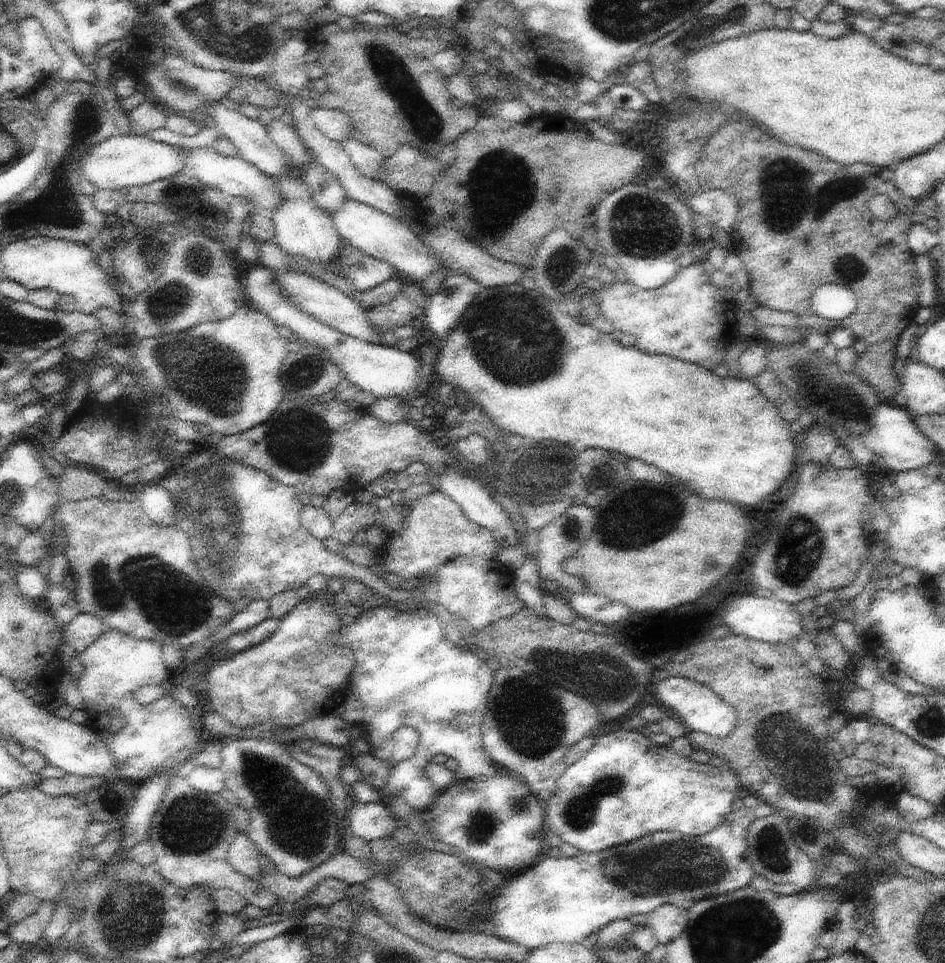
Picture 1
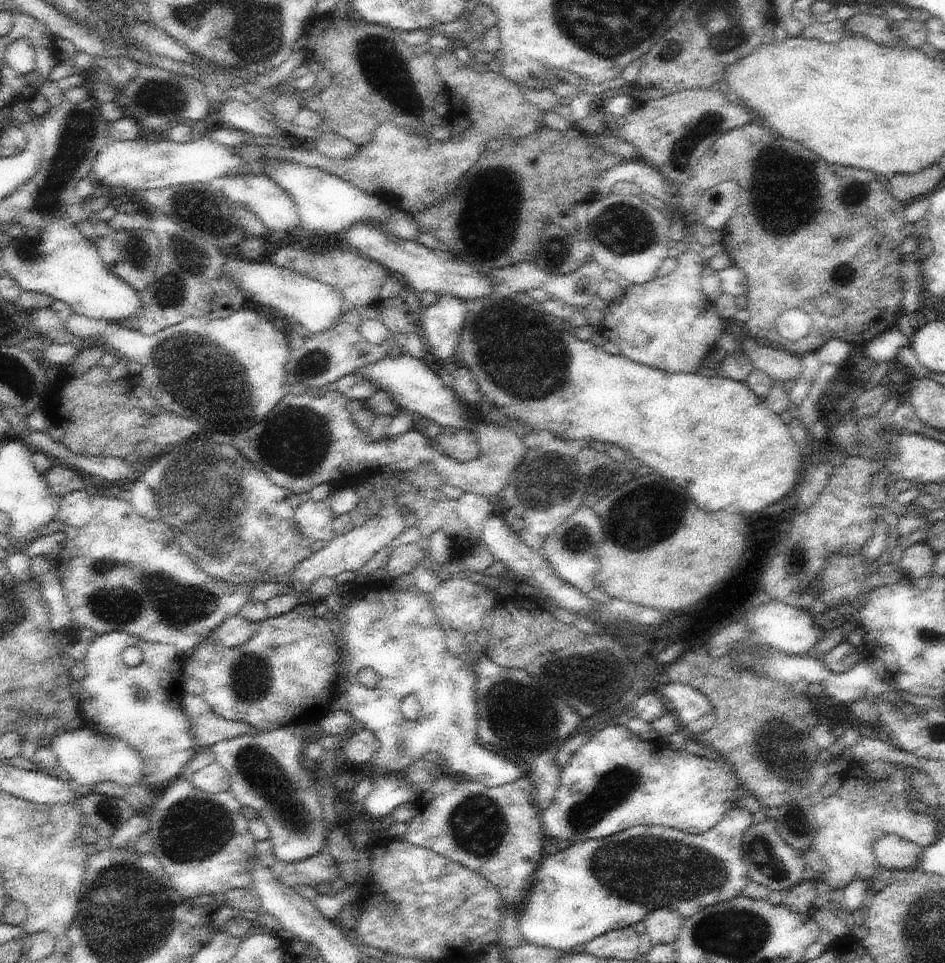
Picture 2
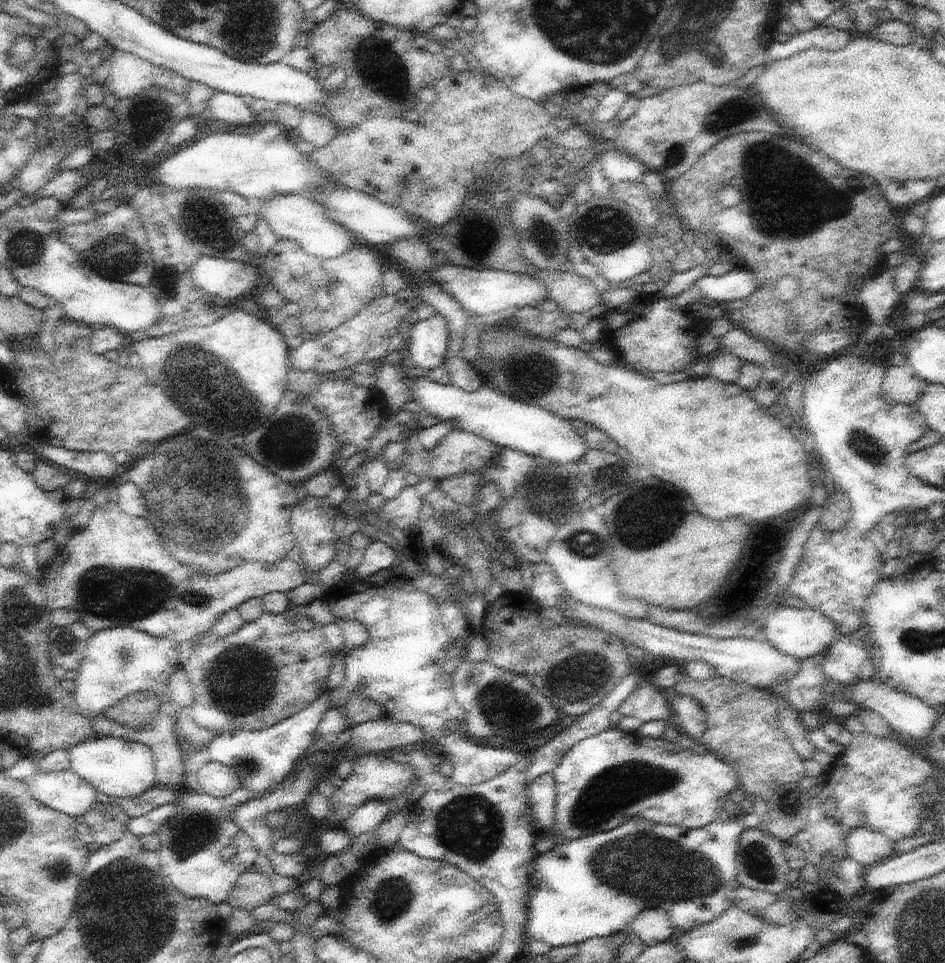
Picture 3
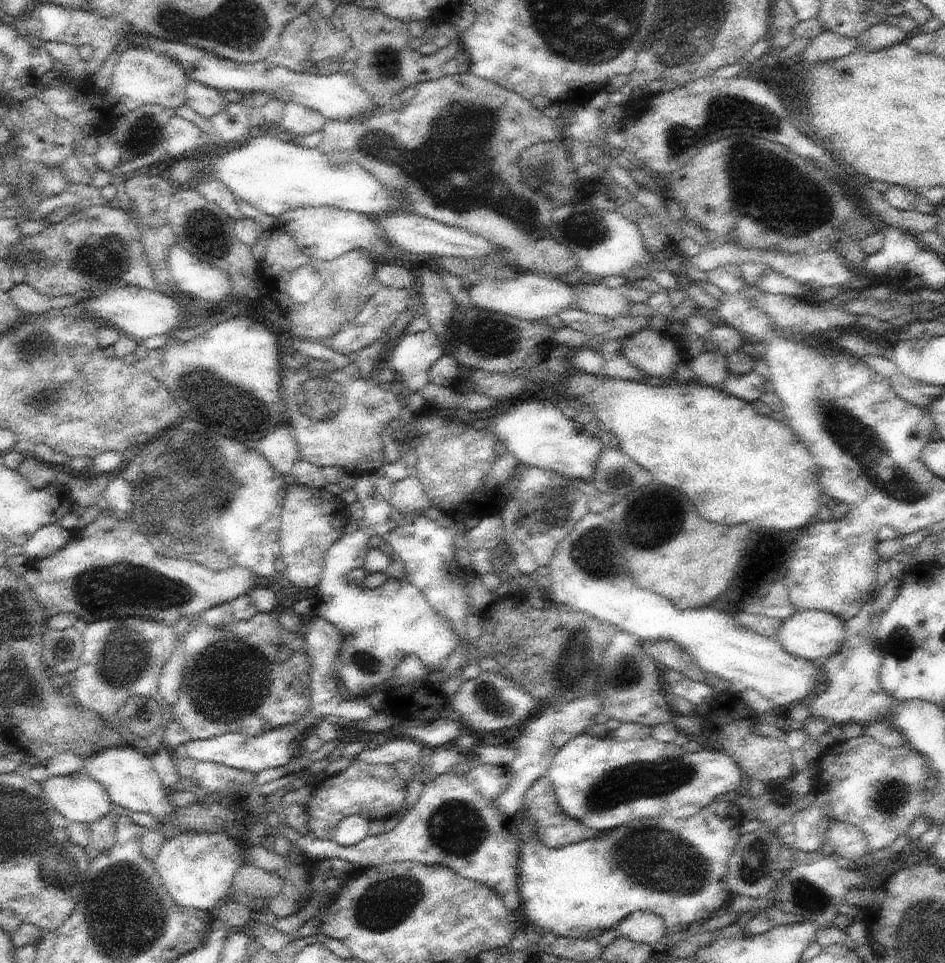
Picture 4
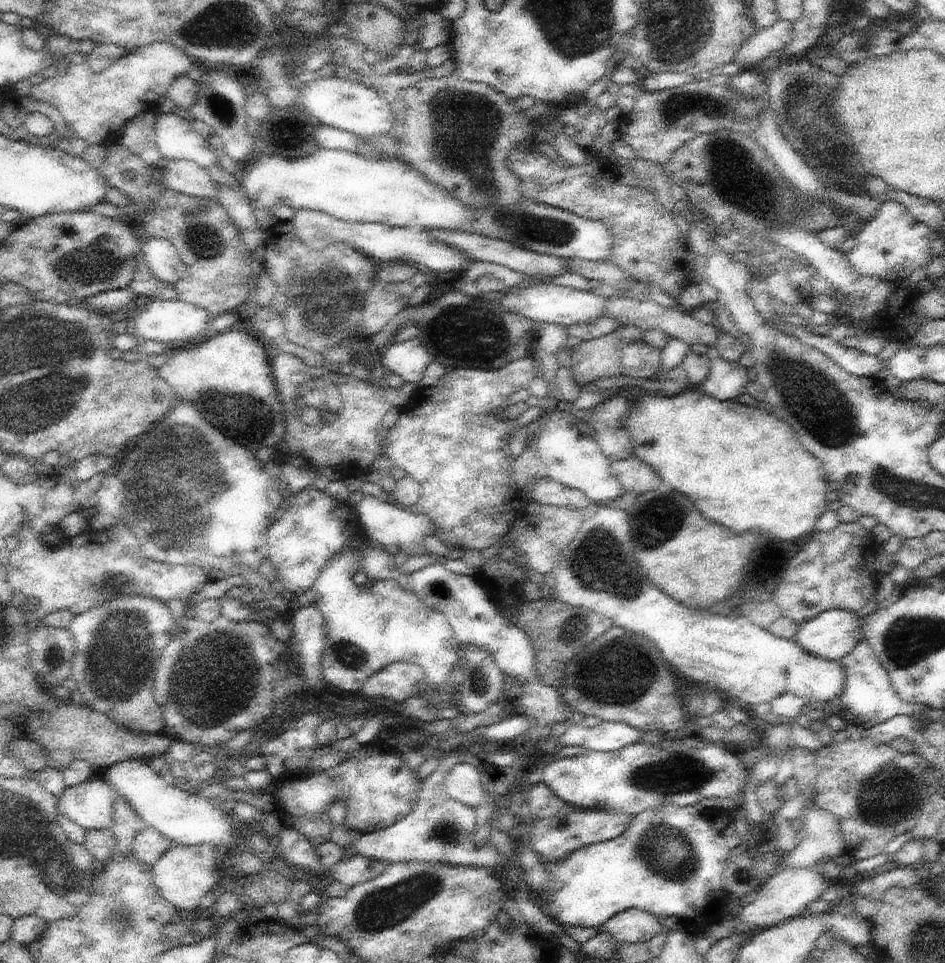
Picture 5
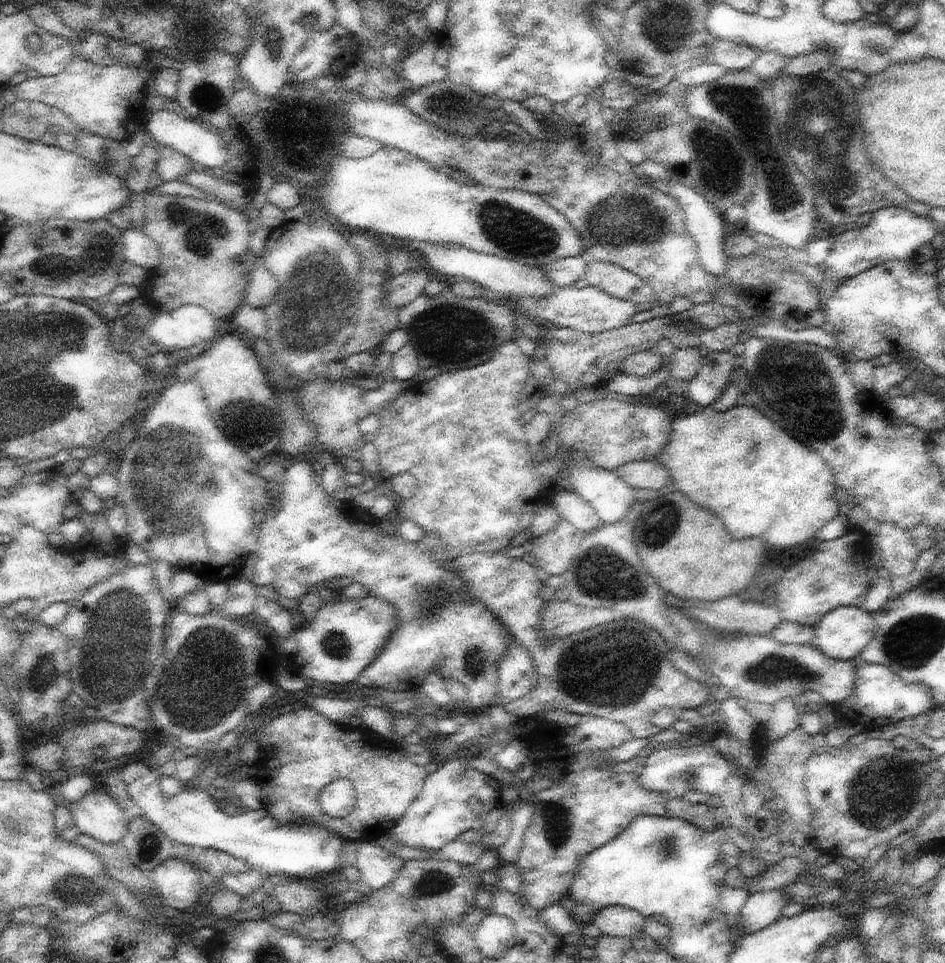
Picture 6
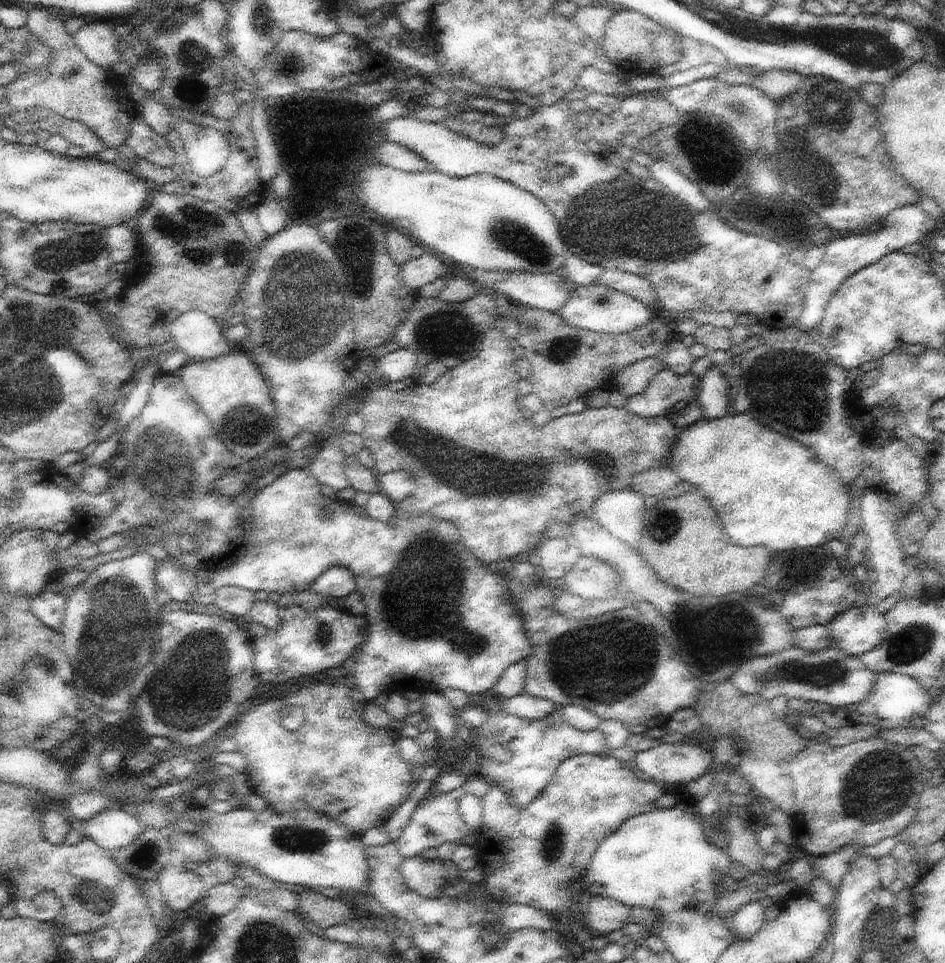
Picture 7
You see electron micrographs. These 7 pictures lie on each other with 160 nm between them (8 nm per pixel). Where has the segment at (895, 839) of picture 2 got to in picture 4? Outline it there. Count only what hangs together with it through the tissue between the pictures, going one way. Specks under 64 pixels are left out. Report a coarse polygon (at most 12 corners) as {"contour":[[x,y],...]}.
{"contour":[[836,821],[826,851],[852,862],[870,853],[857,826]]}

